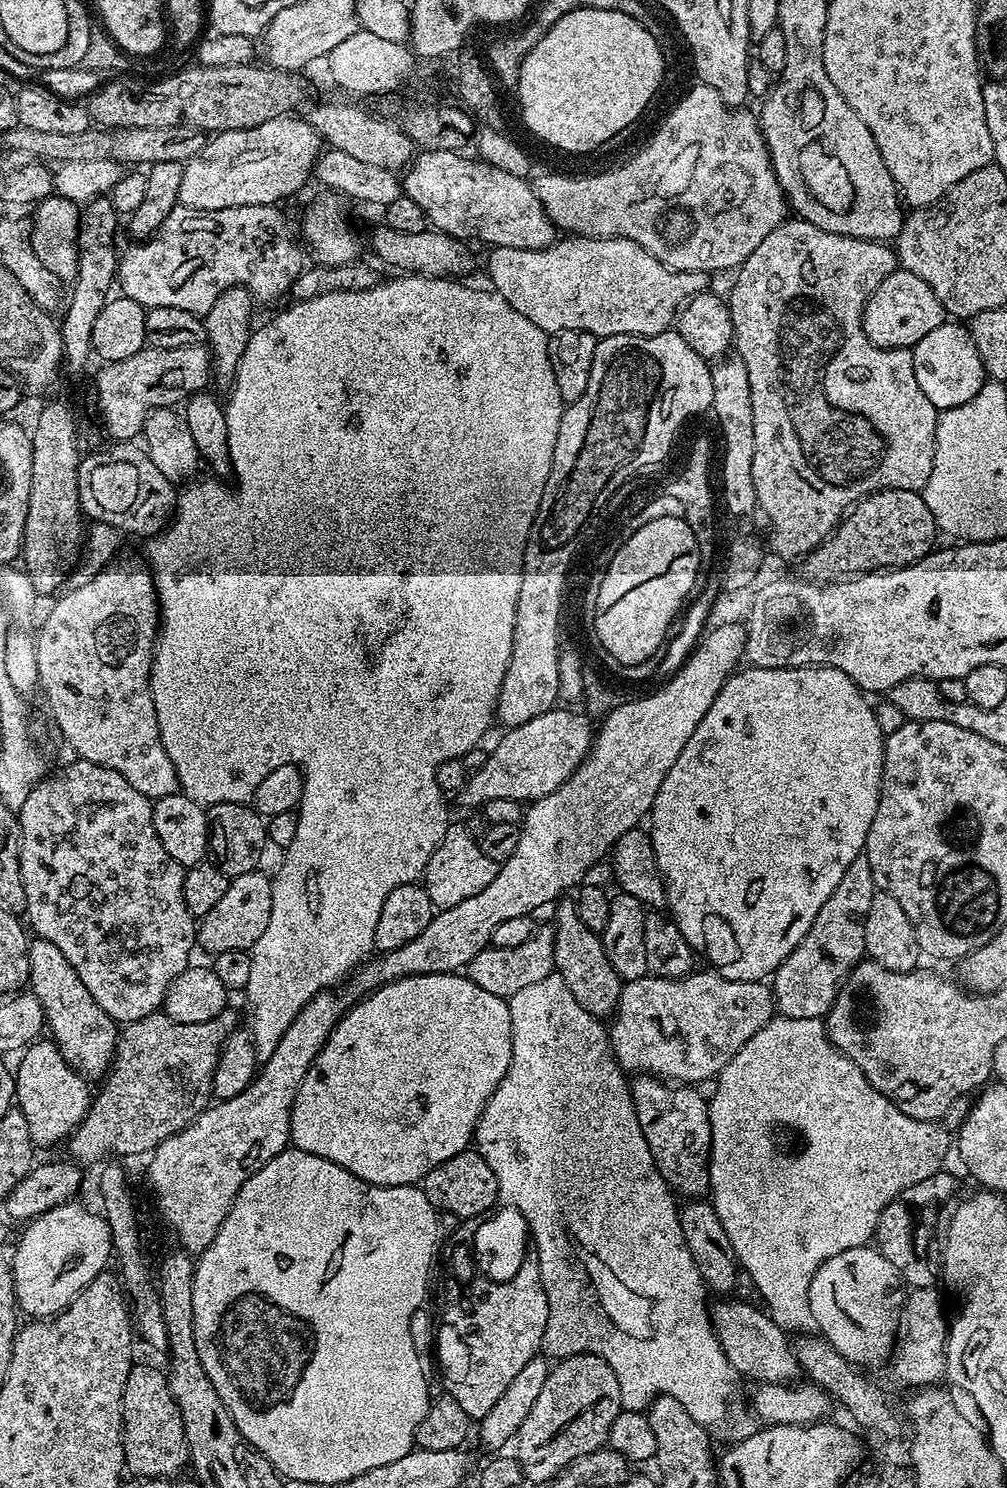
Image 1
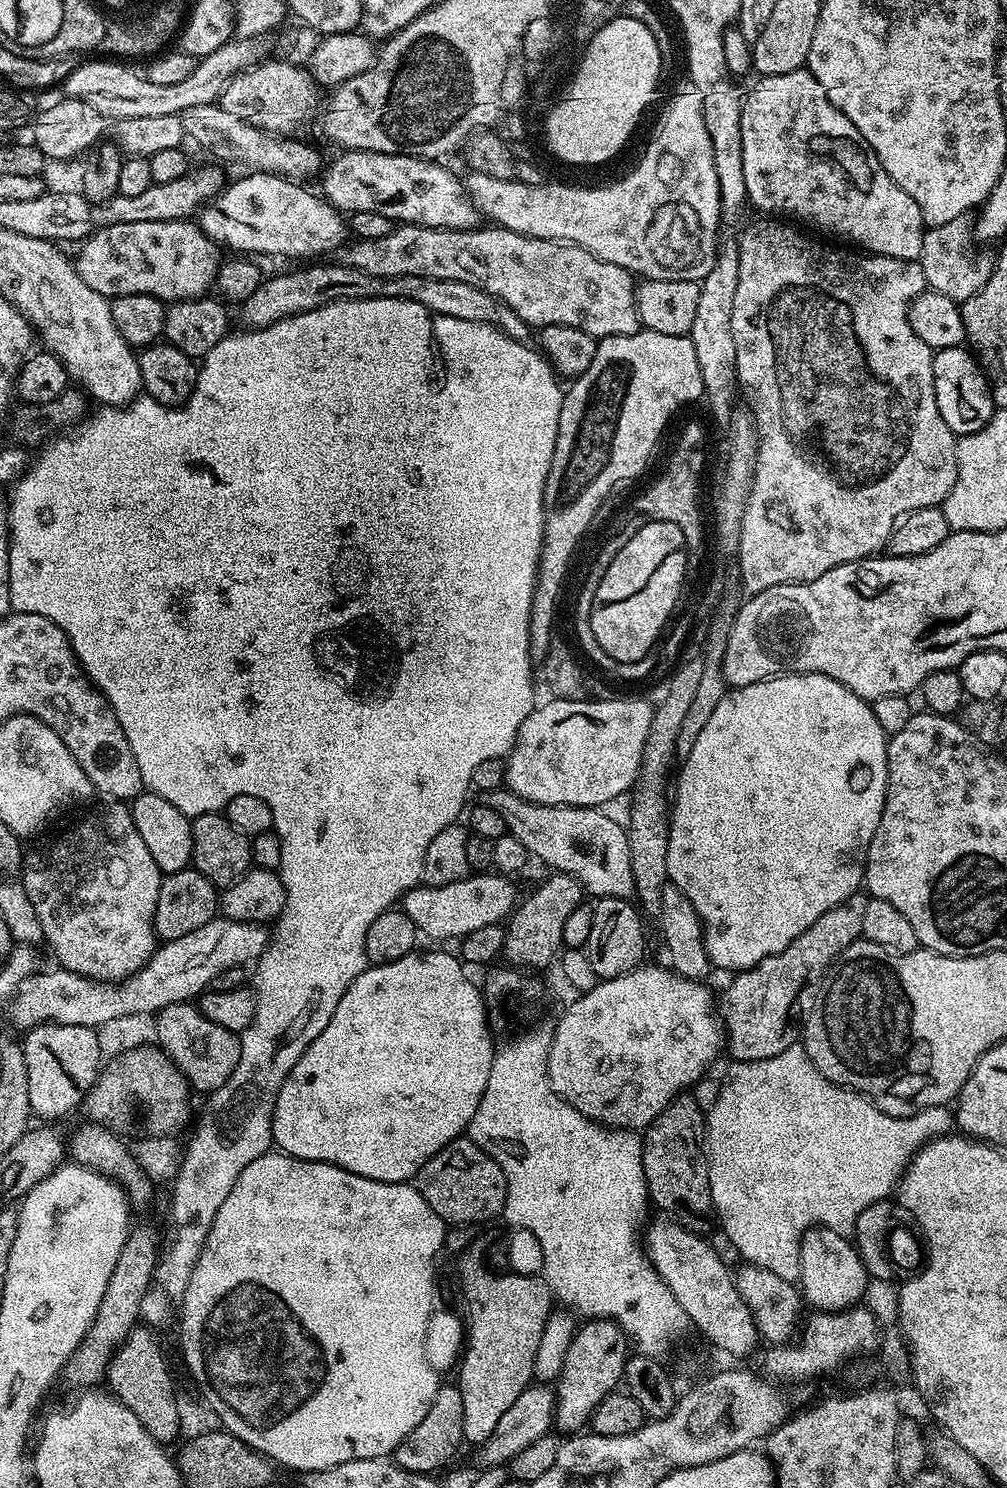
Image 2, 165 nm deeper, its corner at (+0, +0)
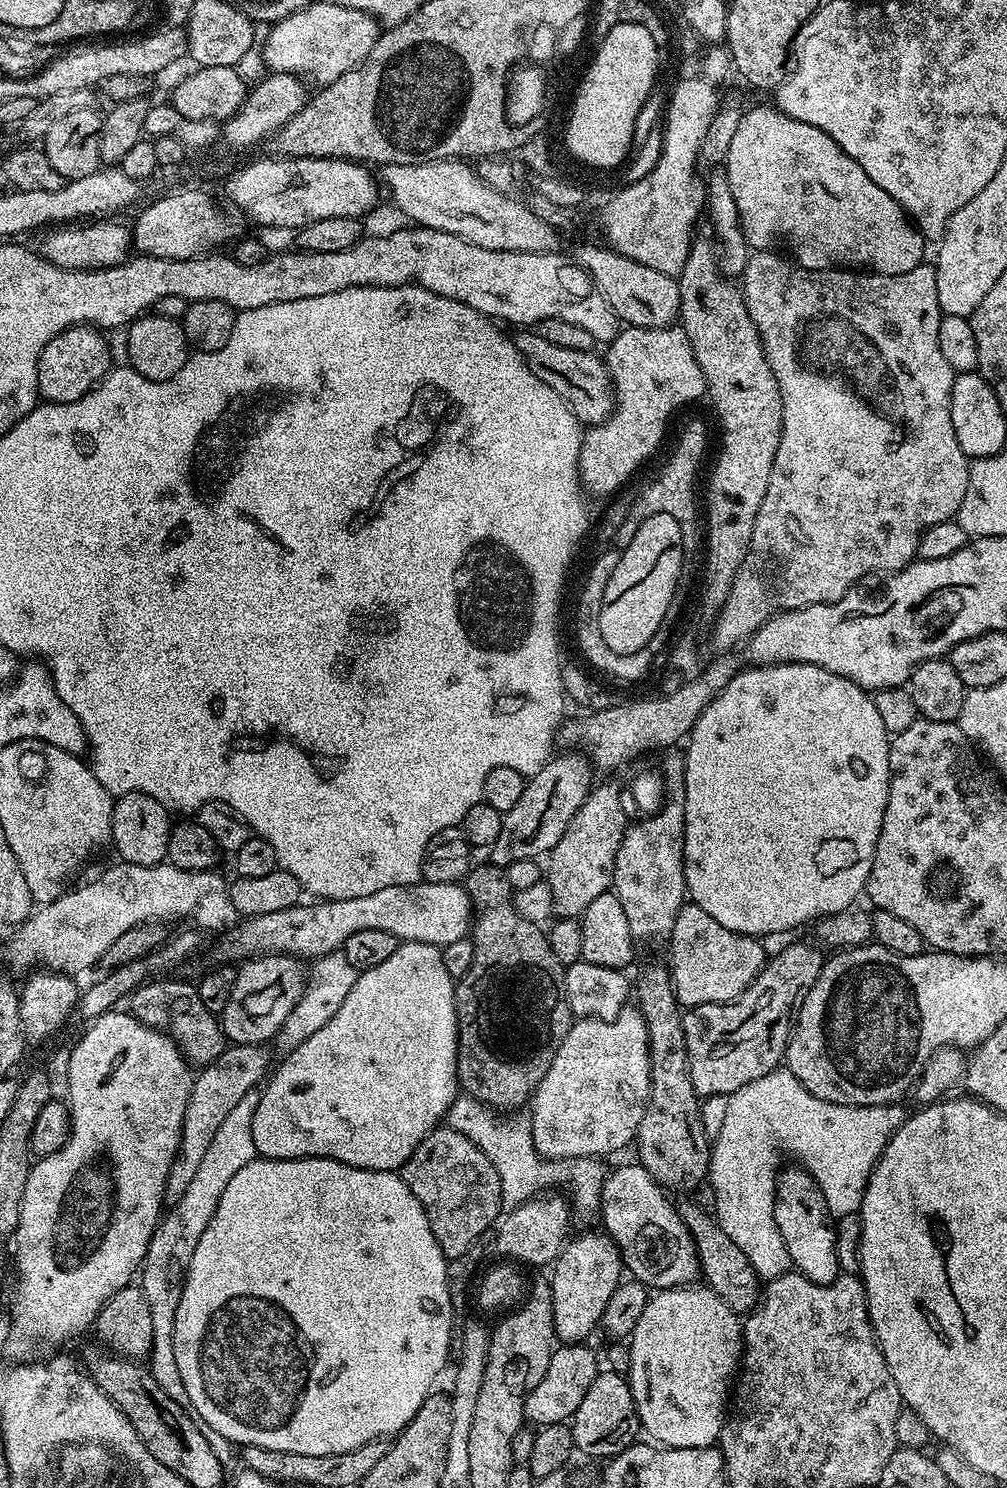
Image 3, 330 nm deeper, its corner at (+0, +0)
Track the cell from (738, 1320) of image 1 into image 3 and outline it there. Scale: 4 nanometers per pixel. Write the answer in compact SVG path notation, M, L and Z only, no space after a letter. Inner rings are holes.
M639 1162L624 1164L607 1173L600 1195L598 1217L604 1223L603 1231L611 1236L616 1247L620 1249L622 1264L630 1271L631 1279L640 1281L641 1284L652 1290L666 1288L682 1288L693 1283L692 1280L701 1275L700 1259L694 1246L694 1238L690 1230L682 1222L677 1205L671 1204L669 1193L660 1187L660 1183L651 1176Z

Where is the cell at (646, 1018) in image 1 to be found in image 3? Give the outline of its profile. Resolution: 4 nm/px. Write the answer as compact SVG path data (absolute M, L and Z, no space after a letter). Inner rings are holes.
M628 1006L613 1020L577 1019L570 1026L546 1078L536 1087L530 1101L532 1137L536 1153L545 1160L559 1162L577 1158L605 1158L631 1145L650 1094L650 1058L648 1024L642 1013Z

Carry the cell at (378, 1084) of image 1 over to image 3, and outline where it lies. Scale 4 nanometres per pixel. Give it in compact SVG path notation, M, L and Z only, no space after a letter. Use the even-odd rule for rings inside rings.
M426 942L397 943L394 954L390 954L386 962L374 966L374 970L359 973L353 979L350 994L346 994L346 1002L338 1006L338 1014L334 1014L334 1018L330 1018L330 1022L326 1022L322 1030L310 1034L306 1042L302 1042L294 1051L287 1053L283 1057L284 1061L281 1062L280 1069L277 1072L275 1069L270 1079L263 1085L258 1106L254 1110L254 1146L257 1157L265 1160L302 1160L305 1156L317 1156L323 1160L337 1160L346 1166L375 1172L396 1172L403 1169L417 1146L434 1129L441 1127L450 1106L457 1098L456 1055L459 1045L460 1031L456 1025L456 984L452 976L446 974L441 949L437 945Z

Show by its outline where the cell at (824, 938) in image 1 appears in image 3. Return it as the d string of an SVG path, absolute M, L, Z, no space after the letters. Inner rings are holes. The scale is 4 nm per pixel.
M812 944L786 945L731 1004L703 1004L683 1013L688 1069L697 1096L727 1098L746 1082L754 1082L754 1078L781 1067L794 1017L824 968L825 953Z

